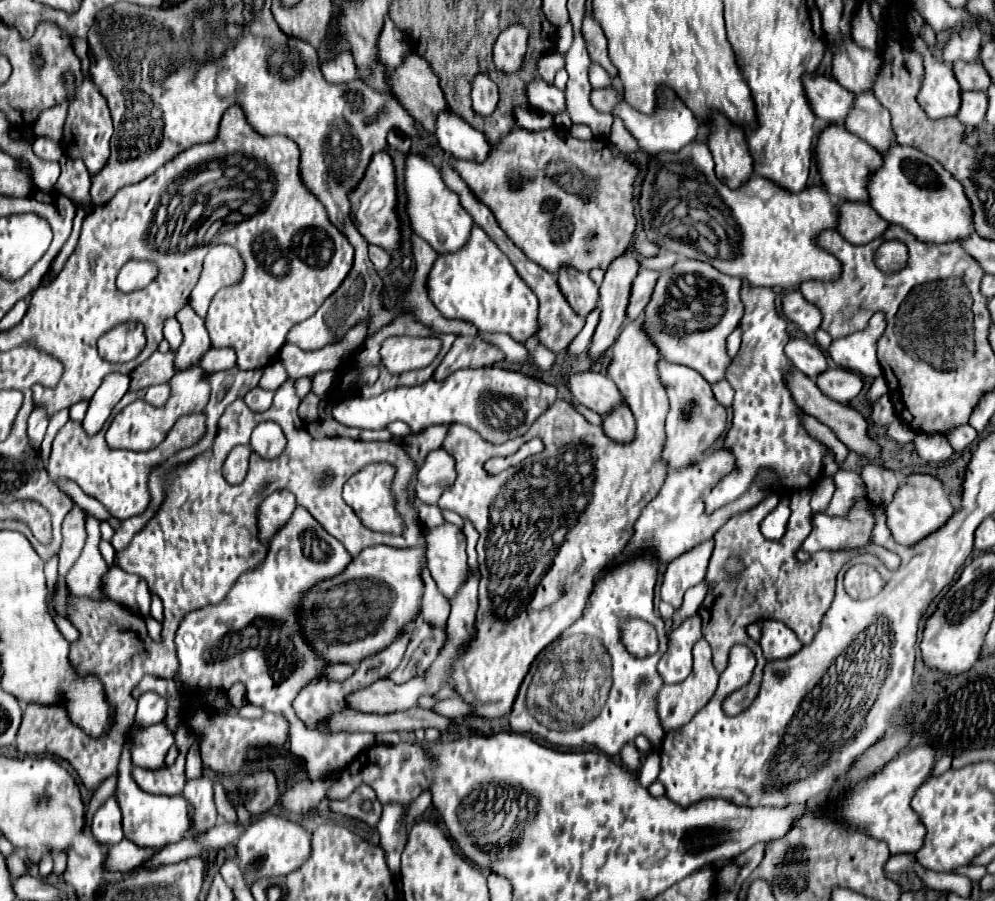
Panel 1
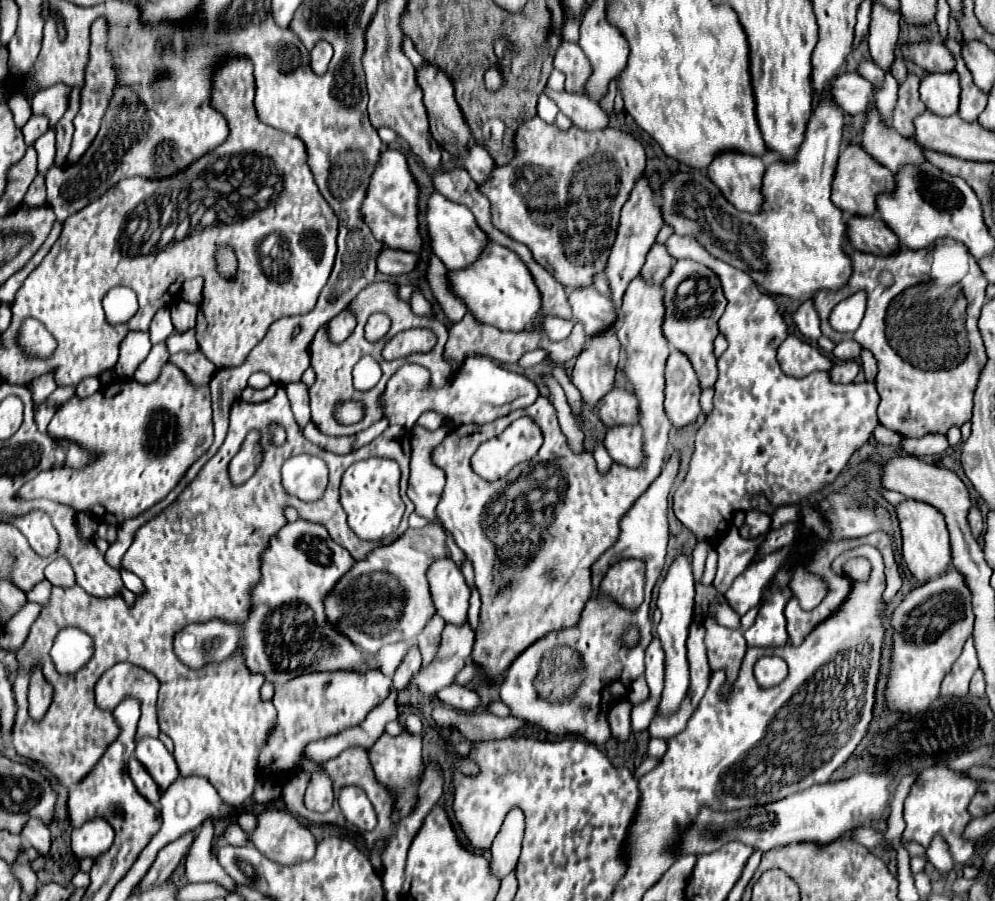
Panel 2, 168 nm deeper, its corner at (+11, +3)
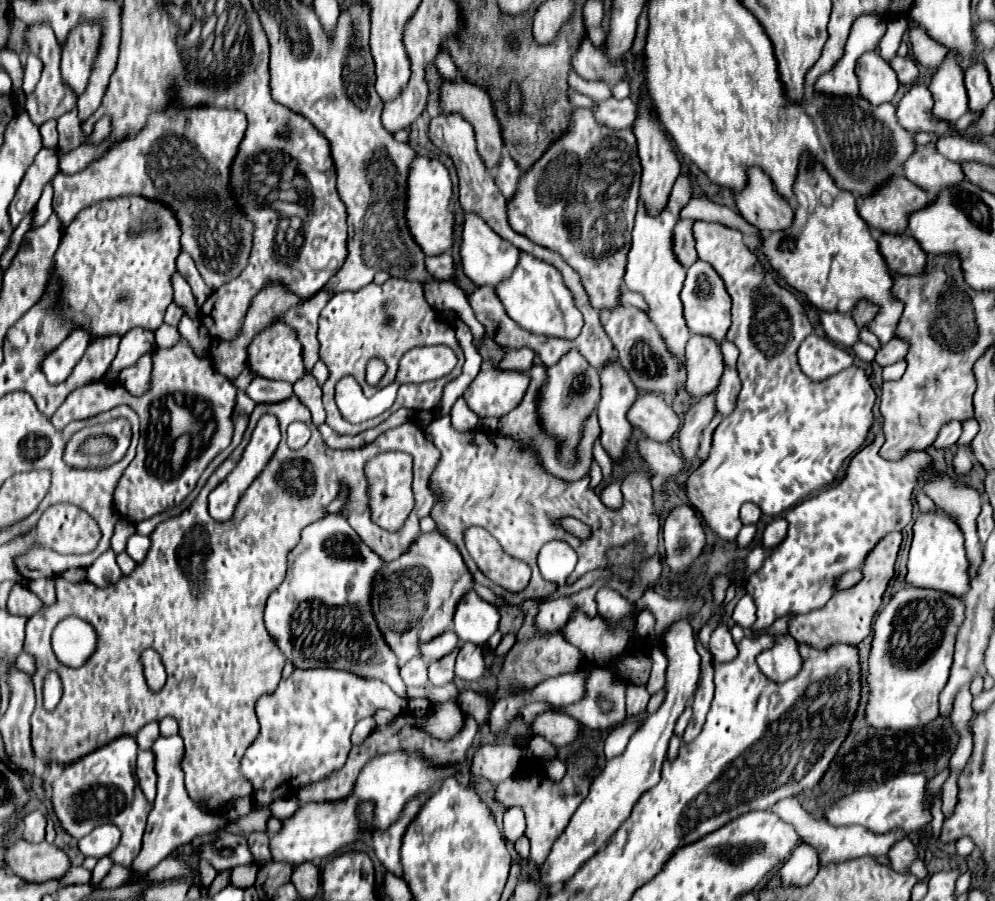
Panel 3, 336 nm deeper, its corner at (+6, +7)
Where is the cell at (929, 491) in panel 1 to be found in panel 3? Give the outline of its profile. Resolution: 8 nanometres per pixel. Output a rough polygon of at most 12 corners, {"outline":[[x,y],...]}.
{"outline":[[940,512],[916,518],[906,580],[968,592],[964,536]]}

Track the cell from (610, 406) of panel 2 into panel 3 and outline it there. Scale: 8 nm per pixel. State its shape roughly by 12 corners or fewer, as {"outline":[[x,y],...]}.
{"outline":[[638,394],[628,422],[668,442],[680,418],[658,394]]}

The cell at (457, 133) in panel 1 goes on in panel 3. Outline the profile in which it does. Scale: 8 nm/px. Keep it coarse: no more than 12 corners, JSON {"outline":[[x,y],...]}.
{"outline":[[502,156],[494,182],[506,198],[518,184],[516,162]]}

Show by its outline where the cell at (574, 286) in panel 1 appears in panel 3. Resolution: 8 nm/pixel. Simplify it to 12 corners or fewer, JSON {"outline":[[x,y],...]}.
{"outline":[[604,308],[600,322],[638,390],[674,394],[672,362],[644,310]]}

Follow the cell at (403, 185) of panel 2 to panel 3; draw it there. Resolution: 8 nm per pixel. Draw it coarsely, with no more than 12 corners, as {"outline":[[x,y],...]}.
{"outline":[[416,156],[406,180],[406,226],[426,256],[452,246],[452,182]]}

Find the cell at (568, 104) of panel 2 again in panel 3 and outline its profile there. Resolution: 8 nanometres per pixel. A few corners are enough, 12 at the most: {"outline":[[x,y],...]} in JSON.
{"outline":[[608,98],[592,108],[598,124],[622,130],[634,124],[630,98]]}

